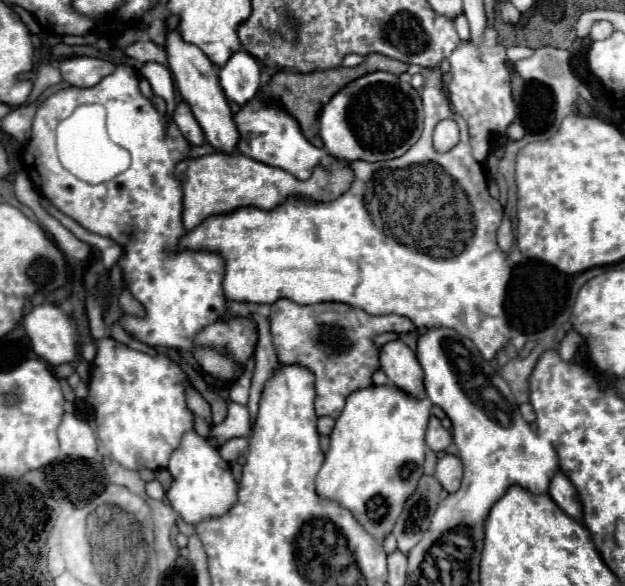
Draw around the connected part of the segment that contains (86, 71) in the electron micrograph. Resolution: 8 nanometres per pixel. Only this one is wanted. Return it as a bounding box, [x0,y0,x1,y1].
[60,57,114,87]

